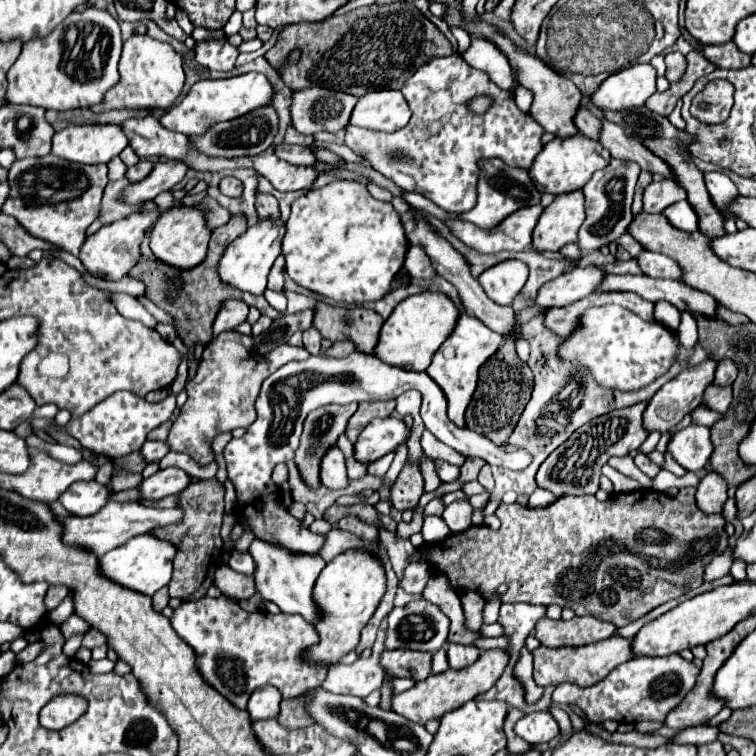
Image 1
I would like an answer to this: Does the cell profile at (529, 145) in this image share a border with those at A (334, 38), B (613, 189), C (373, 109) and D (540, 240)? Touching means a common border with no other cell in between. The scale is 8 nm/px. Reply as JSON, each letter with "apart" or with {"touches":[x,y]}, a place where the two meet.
{"A":{"touches":[423,64]},"B":"apart","C":{"touches":[388,131]},"D":"apart"}

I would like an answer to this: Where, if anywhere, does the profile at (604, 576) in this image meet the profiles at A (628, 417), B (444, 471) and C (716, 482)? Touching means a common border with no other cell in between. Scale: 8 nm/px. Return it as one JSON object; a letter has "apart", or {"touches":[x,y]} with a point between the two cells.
{"A":{"touches":[575,495]},"B":"apart","C":{"touches":[700,509]}}

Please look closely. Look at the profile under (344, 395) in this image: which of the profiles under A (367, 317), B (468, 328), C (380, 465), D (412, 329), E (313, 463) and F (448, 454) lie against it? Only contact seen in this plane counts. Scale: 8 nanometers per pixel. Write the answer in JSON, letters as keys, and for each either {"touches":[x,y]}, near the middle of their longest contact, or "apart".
{"A":{"touches":[365,352]},"B":{"touches":[445,399]},"C":"apart","D":{"touches":[397,366]},"E":{"touches":[313,410]},"F":{"touches":[445,444]}}

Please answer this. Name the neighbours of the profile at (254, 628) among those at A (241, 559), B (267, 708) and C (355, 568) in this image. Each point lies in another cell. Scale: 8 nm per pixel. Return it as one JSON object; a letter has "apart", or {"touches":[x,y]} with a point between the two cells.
{"A":"apart","B":{"touches":[264,686]},"C":{"touches":[309,647]}}

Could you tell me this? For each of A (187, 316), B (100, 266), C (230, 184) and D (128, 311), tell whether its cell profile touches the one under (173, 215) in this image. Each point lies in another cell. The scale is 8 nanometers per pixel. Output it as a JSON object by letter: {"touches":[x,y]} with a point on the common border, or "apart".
{"A":{"touches":[193,266]},"B":{"touches":[156,220]},"C":"apart","D":"apart"}

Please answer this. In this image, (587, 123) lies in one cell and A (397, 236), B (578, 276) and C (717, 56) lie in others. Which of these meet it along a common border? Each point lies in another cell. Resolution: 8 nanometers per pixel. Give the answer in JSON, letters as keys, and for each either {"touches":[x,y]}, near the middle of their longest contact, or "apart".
{"A":"apart","B":"apart","C":"apart"}

